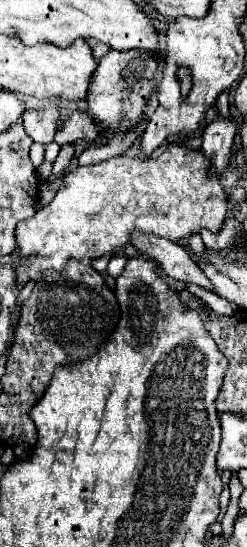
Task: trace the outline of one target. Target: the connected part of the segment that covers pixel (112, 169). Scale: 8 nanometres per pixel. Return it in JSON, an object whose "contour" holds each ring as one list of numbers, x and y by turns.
{"contour":[[173,140,167,146,163,152,163,162,155,158,115,156,111,160,93,166,79,166,73,172,67,172,61,178,55,198,47,206,41,206,33,218,17,224,17,246,21,260,17,268,19,284,23,286,29,280,39,280,39,276,43,276,43,272,49,268,63,270,71,258,93,260,103,254,111,254,115,248,121,250,129,244,129,236,135,230,153,232,173,242,185,240,191,234,201,232,201,228,217,232,227,216,227,198,223,186,219,184,219,176,211,174,211,162,201,150,191,150,177,142,181,140]]}

